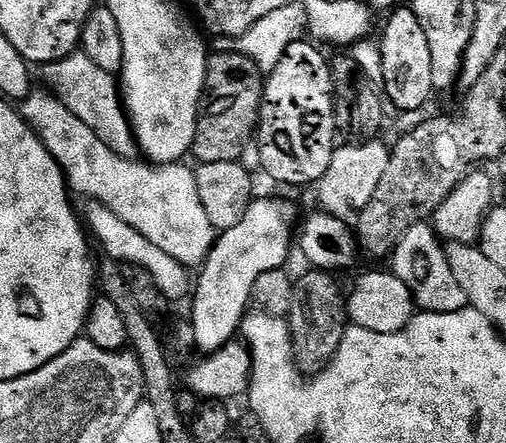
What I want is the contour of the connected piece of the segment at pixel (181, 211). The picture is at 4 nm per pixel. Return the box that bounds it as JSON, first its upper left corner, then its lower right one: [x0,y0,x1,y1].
[20,88,216,266]

